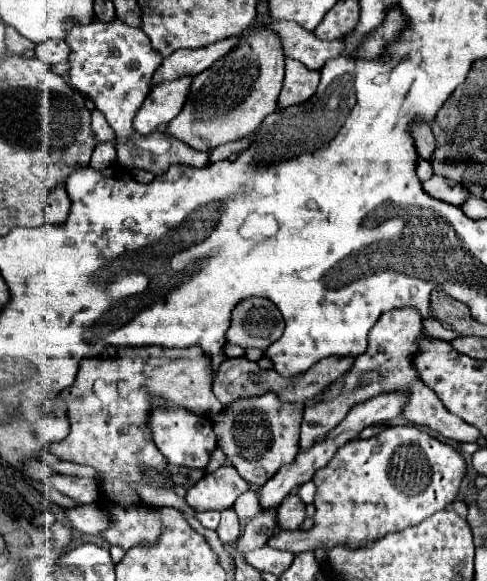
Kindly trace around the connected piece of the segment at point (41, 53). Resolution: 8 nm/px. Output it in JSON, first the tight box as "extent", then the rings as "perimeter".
{"extent":[35,39,69,63],"perimeter":[[[49,39],[45,43],[39,43],[35,47],[35,56],[43,63],[61,63],[69,57],[69,45],[65,41]]]}

